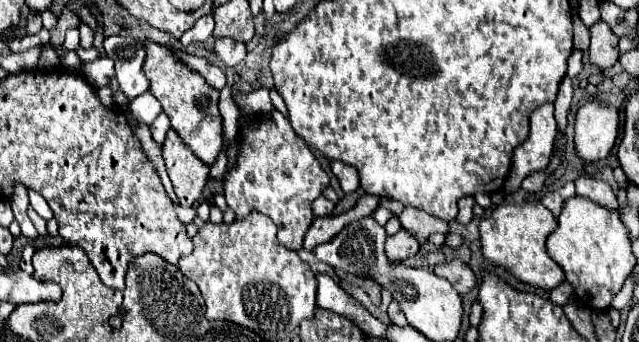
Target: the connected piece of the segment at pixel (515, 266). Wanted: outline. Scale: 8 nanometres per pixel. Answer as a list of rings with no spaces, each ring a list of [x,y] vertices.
[[[528,202],[524,206],[500,204],[492,210],[488,218],[480,220],[478,226],[484,258],[490,264],[510,272],[518,282],[542,290],[552,290],[564,282],[560,266],[546,254],[546,238],[554,230],[556,230],[556,218],[540,202]]]

